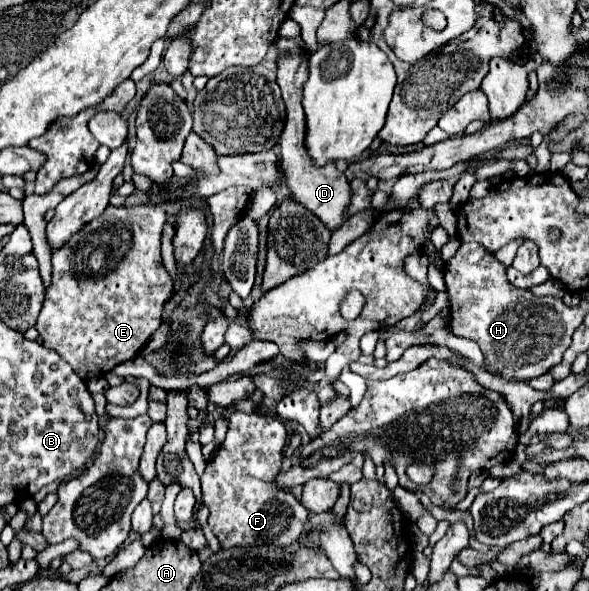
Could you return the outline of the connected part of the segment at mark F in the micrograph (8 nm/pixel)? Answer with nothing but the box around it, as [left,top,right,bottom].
[201,412,309,548]

